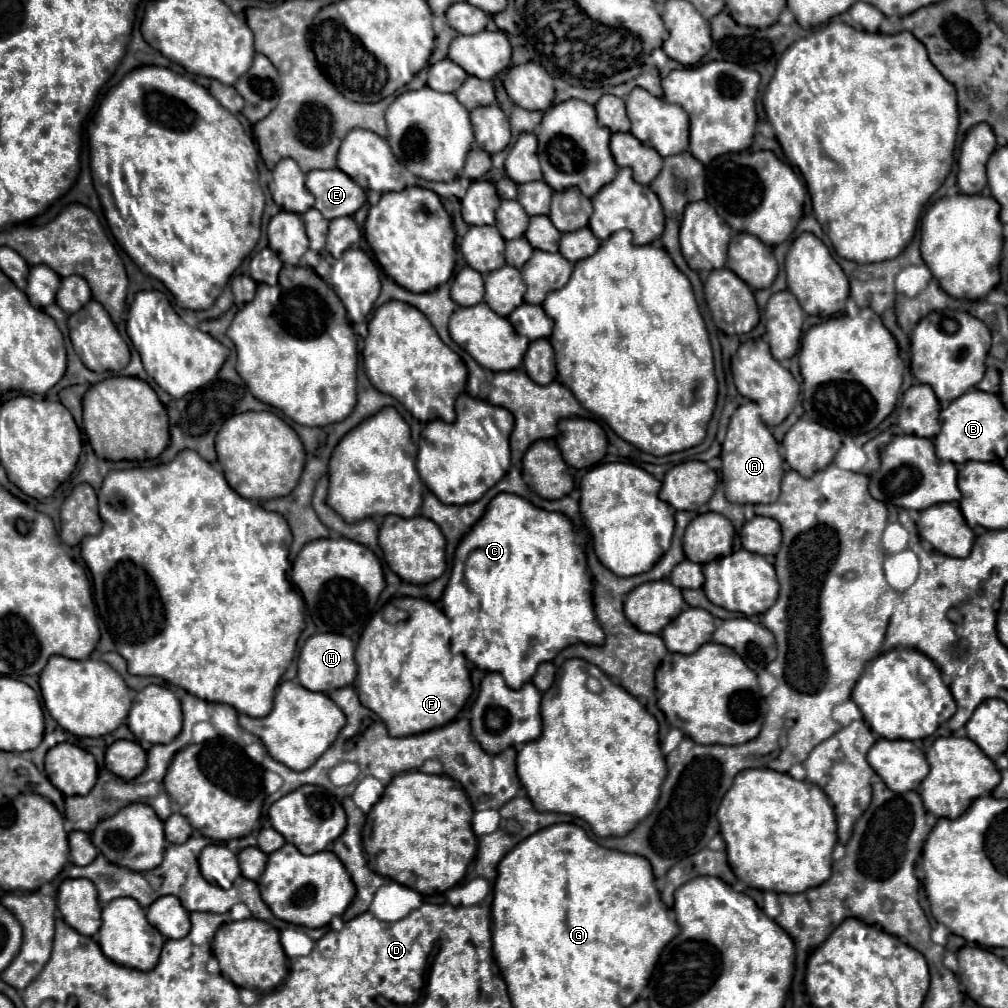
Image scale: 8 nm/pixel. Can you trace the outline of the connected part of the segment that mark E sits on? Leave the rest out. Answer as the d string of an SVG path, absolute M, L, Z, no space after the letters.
M338 168L308 172L306 188L316 198L314 208L320 210L328 220L352 216L366 204L366 190Z

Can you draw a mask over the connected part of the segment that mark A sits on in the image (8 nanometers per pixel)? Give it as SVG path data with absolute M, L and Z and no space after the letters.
M756 402L740 406L732 418L722 444L722 482L726 498L734 504L772 504L780 496L780 482L784 476L782 456L778 452L778 442L770 434L768 426L758 414Z

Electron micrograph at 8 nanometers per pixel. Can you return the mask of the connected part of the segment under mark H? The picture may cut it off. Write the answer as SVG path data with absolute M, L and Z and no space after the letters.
M322 632L306 640L298 656L298 682L304 688L328 694L332 690L354 684L354 678L356 678L356 662L354 662L354 644L350 638L342 634Z

